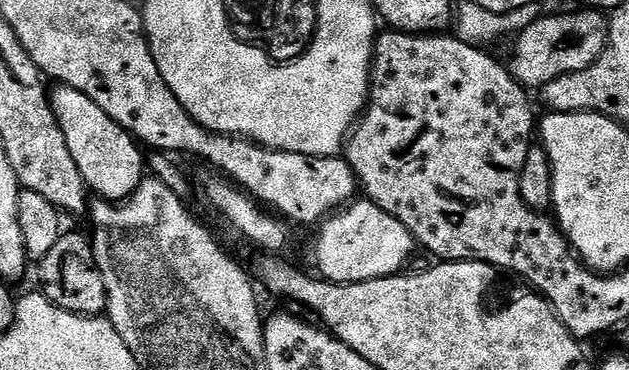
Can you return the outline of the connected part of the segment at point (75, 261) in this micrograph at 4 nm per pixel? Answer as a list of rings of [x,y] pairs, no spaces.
[[[63,233],[59,241],[55,241],[51,253],[39,260],[41,267],[41,283],[43,293],[52,303],[59,305],[59,309],[67,309],[67,313],[101,317],[107,311],[107,289],[103,277],[97,268],[93,256],[93,244],[81,235]]]

